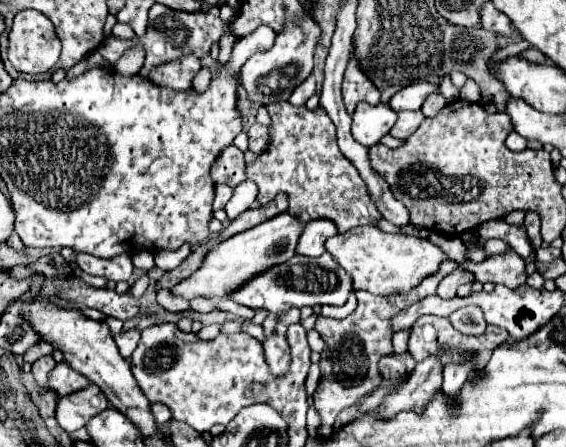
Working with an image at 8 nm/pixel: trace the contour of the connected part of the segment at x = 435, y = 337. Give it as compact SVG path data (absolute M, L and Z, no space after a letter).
M421 316L415 324L413 324L413 330L411 330L411 338L409 338L409 354L415 358L415 362L421 362L425 360L427 356L445 356L445 362L443 364L449 364L453 360L461 360L461 354L463 352L475 352L475 366L473 370L477 374L481 374L493 354L493 350L499 346L499 344L505 344L505 342L513 342L513 338L505 332L505 330L499 330L497 326L487 326L487 332L481 334L481 336L465 336L461 332L457 332L451 322L447 318L439 318L439 316Z

